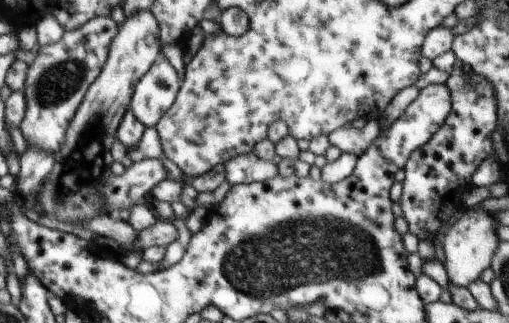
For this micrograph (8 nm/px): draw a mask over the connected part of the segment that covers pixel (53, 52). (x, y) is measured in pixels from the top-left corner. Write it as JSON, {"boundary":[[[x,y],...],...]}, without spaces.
{"boundary":[[[111,16],[98,17],[76,30],[64,31],[60,41],[39,47],[36,60],[28,68],[25,88],[22,90],[27,108],[19,128],[28,145],[52,154],[60,150],[70,121],[88,87],[96,80],[109,58],[111,44],[119,28]]]}

